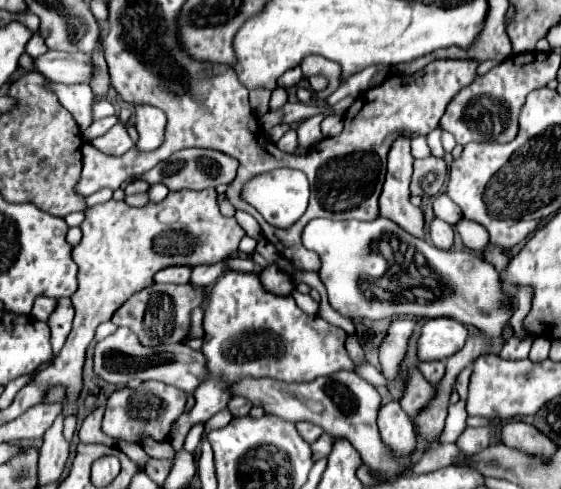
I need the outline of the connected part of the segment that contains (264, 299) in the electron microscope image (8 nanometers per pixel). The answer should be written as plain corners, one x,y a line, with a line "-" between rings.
229,270
217,280
209,292
205,306
205,342
201,352
207,356
211,378
195,392
195,404
189,412
173,422
169,440
175,450
181,450
185,438
195,424
209,420
229,402
227,384
239,382
245,376
273,376
287,382
309,382
317,376
327,376
337,370
353,370
353,362
345,350
345,330
325,322
321,316
305,314
293,296
275,296
265,292
255,274

